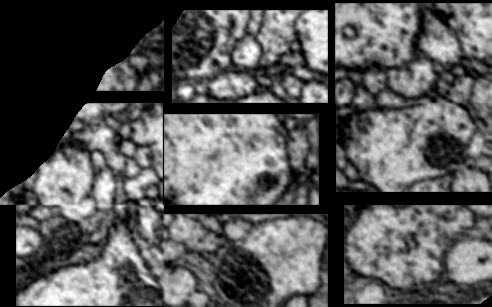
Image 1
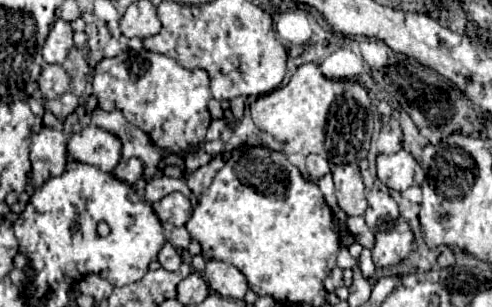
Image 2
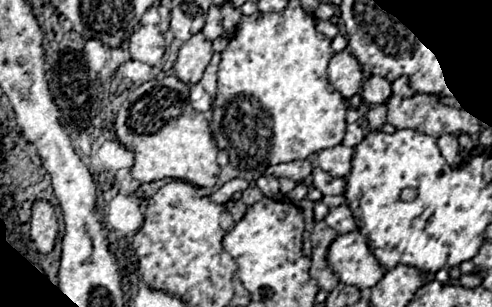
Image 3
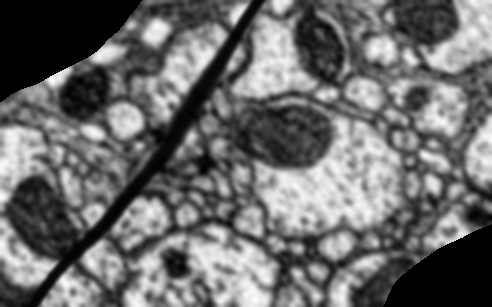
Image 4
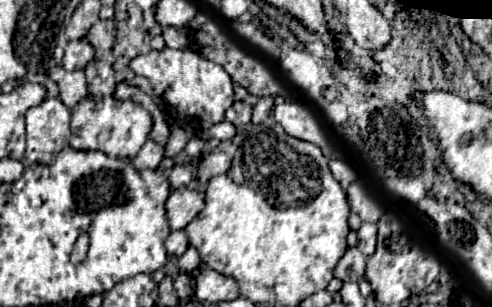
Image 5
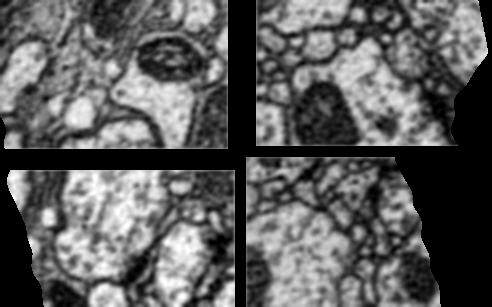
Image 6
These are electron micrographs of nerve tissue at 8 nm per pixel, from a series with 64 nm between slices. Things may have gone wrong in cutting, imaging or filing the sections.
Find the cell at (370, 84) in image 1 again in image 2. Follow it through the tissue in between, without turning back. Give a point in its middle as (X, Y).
(129, 171)

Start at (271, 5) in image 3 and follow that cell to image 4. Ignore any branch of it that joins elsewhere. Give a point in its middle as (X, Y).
(414, 179)

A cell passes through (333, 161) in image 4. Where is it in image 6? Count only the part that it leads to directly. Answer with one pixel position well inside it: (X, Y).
(275, 282)

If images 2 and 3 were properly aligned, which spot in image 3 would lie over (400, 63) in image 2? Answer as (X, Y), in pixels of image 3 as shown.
(71, 118)

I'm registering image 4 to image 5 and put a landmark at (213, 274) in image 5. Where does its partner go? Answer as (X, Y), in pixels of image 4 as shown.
(326, 238)

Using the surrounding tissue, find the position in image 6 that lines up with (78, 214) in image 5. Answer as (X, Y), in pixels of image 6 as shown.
(349, 136)

